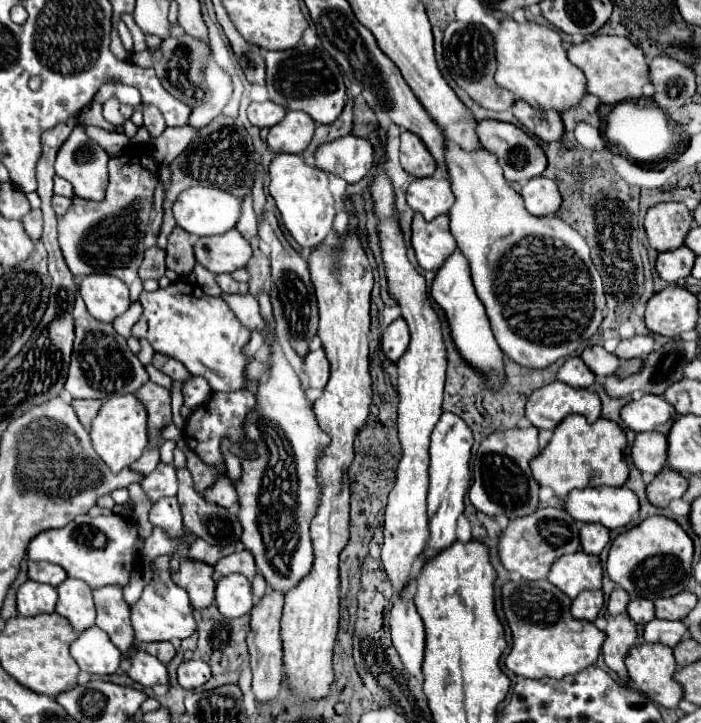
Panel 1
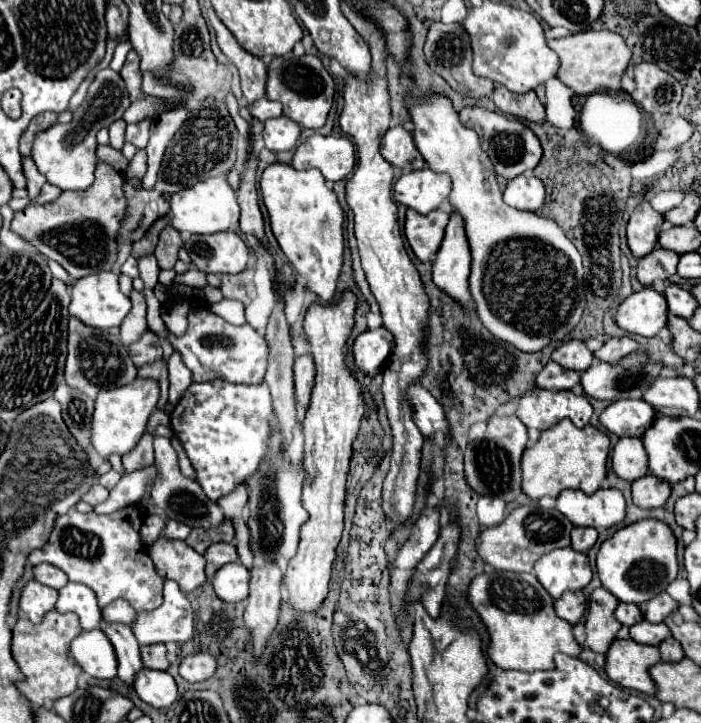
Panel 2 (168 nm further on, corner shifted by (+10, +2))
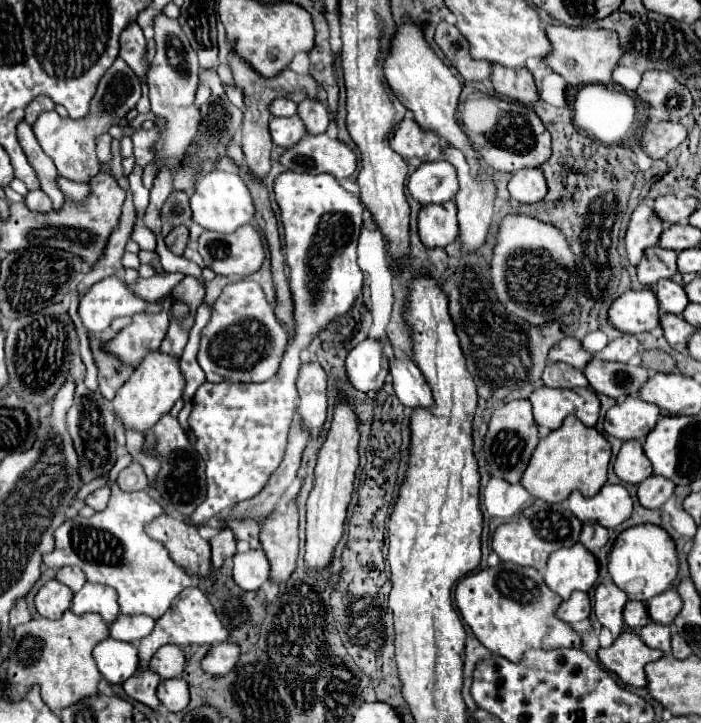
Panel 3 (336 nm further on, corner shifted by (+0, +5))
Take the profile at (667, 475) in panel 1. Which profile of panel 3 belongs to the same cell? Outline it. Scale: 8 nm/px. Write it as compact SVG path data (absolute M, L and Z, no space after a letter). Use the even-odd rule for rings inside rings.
M649 476L647 480L643 480L639 484L639 502L645 508L661 508L675 492L675 484L671 484L671 480L663 478L663 476Z

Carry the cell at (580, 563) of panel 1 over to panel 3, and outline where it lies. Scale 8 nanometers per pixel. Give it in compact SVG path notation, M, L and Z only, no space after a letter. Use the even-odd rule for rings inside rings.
M583 544L557 550L549 556L545 568L547 586L557 592L563 600L571 596L573 590L587 592L597 582L597 560Z

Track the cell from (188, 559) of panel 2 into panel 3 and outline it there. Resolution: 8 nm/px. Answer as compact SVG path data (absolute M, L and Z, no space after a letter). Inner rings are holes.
M161 514L147 526L147 534L159 540L171 554L171 560L179 568L193 572L195 576L207 576L211 570L209 542L203 540L195 526Z

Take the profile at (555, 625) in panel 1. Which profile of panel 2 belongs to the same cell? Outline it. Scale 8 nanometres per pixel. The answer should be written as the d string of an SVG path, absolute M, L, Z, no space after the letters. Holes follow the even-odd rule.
M495 571L477 575L467 589L467 601L477 611L489 633L487 655L501 669L541 671L553 667L555 653L579 657L581 645L571 633L571 625L555 615L553 597L531 573Z

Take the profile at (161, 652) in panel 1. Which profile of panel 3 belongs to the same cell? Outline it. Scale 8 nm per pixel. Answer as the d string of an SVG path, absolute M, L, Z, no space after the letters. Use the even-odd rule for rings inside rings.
M167 644L161 646L155 656L149 662L149 668L153 672L157 672L161 678L175 678L177 674L183 672L185 668L185 654L179 646L175 644Z

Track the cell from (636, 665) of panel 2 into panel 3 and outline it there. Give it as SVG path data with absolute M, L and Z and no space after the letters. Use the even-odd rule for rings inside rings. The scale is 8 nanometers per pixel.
M623 632L609 648L599 650L601 664L615 672L627 686L645 688L645 666L653 660L663 658L665 654L649 648L637 634Z

